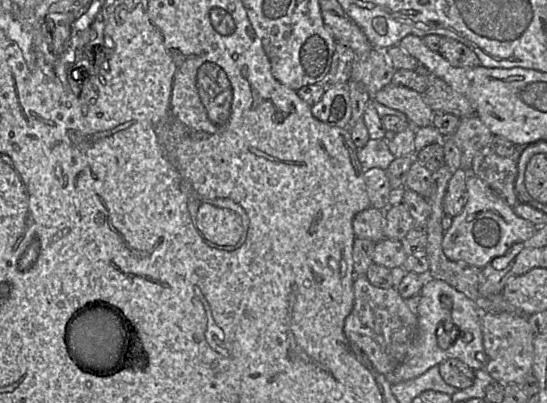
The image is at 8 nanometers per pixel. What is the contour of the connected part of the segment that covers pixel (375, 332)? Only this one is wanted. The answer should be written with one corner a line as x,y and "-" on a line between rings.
356,276
353,283
354,305
346,317
343,331
347,339
358,347
370,360
374,368
381,374
387,375
394,371
405,359
416,335
418,319
412,313
401,297
397,288
383,289
372,285
365,276

